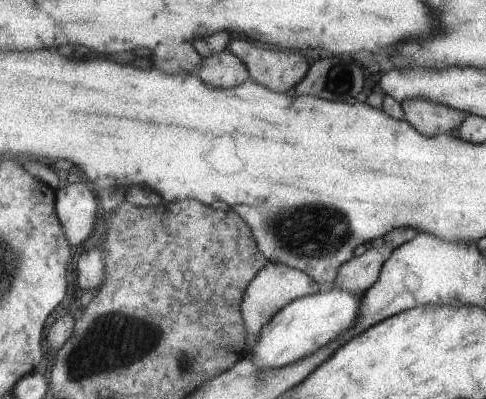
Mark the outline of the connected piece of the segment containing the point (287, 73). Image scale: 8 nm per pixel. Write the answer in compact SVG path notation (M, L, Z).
M245 38L231 41L228 49L245 62L257 84L277 92L286 93L295 88L310 69L309 60L299 49L294 54L283 49L270 51Z

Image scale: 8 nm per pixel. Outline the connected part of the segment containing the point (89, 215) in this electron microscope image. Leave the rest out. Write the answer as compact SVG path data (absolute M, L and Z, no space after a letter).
M88 181L57 188L56 209L73 246L83 244L95 230L99 197Z

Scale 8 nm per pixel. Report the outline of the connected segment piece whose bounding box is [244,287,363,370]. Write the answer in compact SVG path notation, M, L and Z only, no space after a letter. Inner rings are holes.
M326 287L313 296L298 298L283 310L279 310L267 324L263 324L257 346L246 350L244 356L251 358L263 370L297 362L317 352L319 348L331 344L333 340L341 338L347 330L355 328L361 316L361 302L363 302L361 294L335 287Z

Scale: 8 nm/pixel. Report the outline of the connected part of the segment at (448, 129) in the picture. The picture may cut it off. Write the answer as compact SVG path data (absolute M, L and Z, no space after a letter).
M407 98L402 105L409 124L429 137L451 134L462 126L468 116L457 108L437 104L425 98Z

